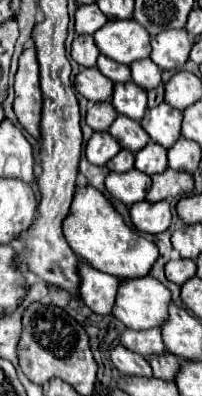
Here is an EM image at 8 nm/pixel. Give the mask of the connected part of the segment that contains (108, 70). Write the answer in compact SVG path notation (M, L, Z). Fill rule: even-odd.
M104 55L98 57L98 69L108 77L112 79L114 83L124 83L124 81L130 81L130 67L128 65L120 65Z

